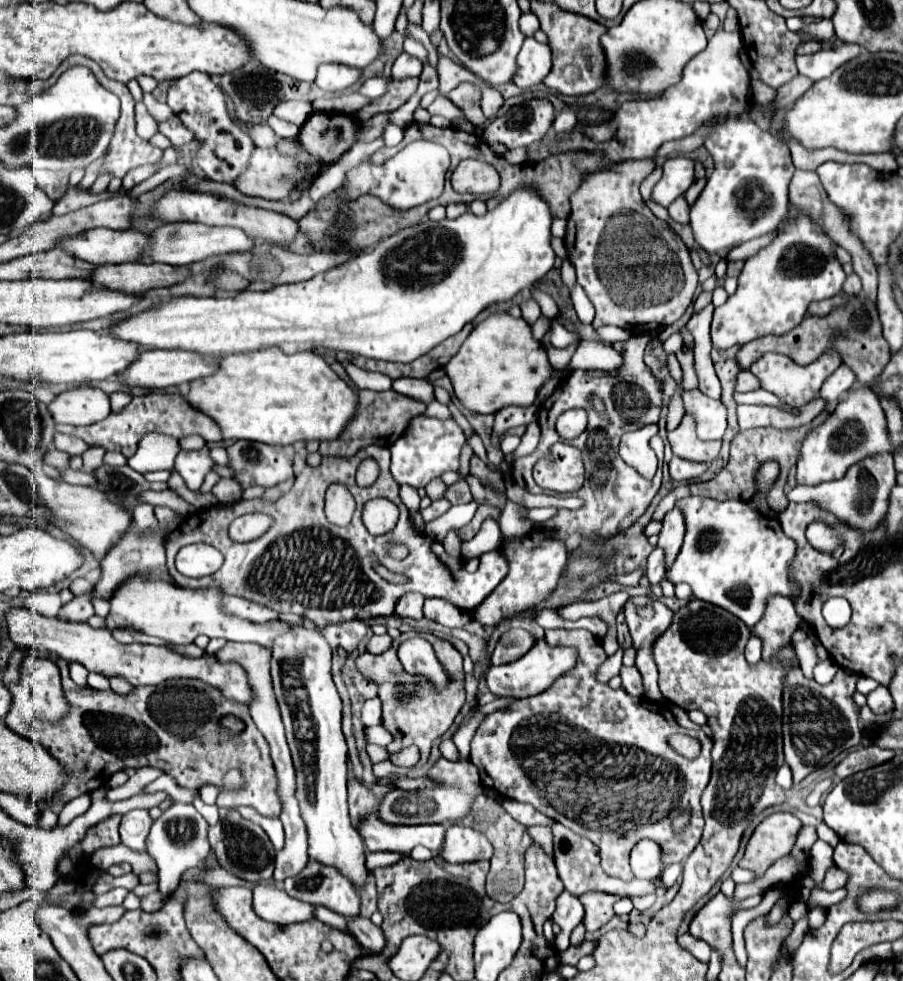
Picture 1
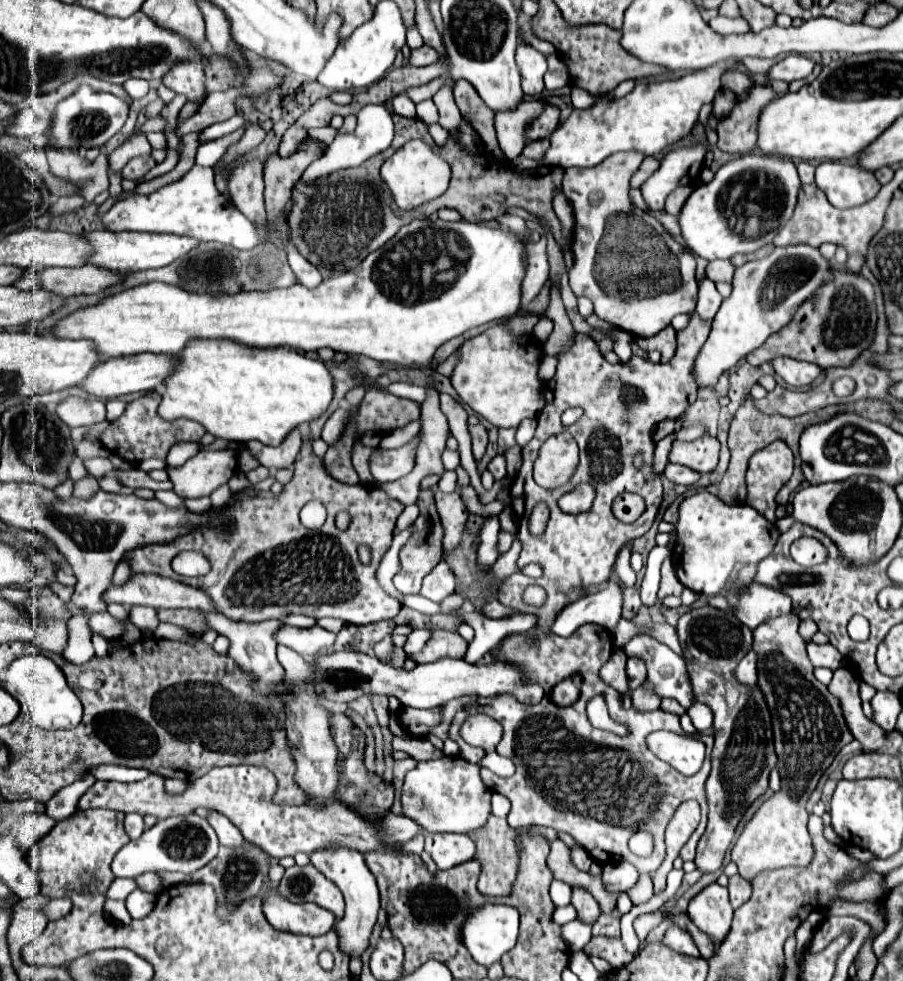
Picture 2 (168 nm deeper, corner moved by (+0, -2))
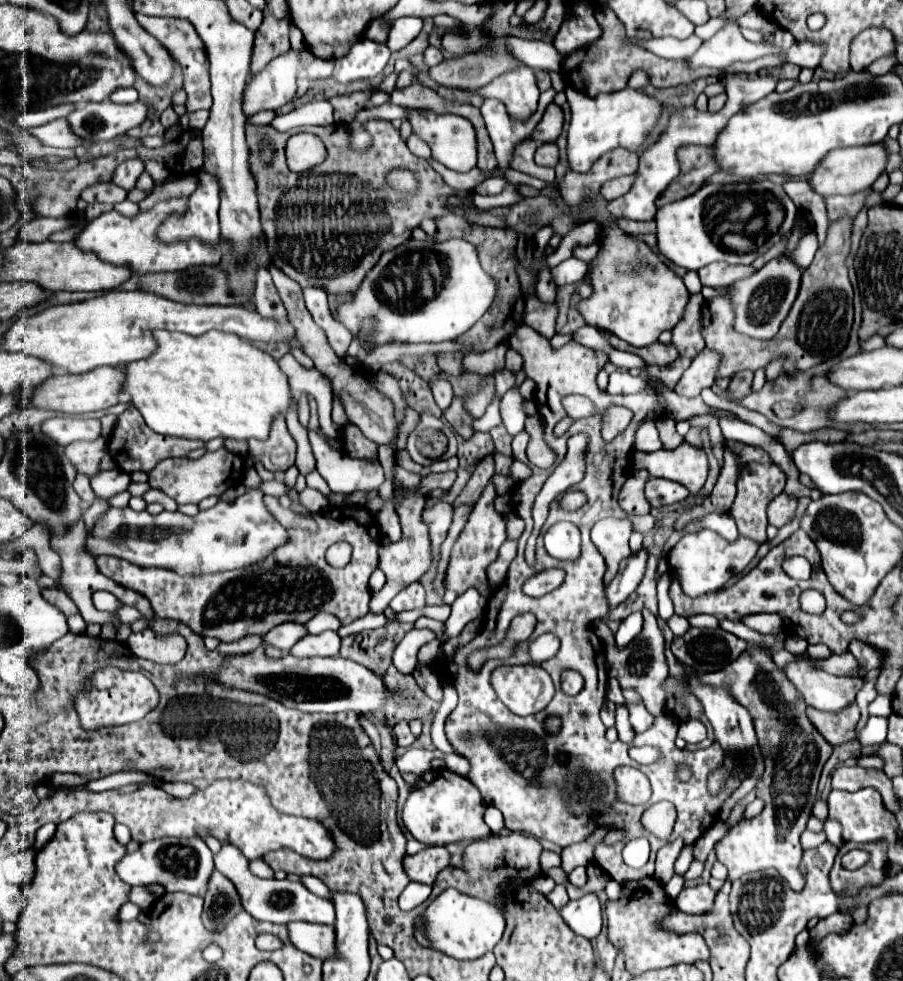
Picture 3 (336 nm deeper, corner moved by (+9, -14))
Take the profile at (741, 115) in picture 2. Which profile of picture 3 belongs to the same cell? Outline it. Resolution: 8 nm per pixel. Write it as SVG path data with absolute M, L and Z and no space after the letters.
M681 146L679 152L677 152L677 158L679 158L681 174L659 196L657 208L695 194L709 176L719 172L719 164L715 160L713 148L705 148L705 146Z

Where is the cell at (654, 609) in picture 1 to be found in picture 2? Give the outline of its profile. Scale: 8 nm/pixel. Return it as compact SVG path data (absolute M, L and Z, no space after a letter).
M640 686L632 692L632 706L636 710L656 710L660 706L660 698L652 696L652 692L646 686Z

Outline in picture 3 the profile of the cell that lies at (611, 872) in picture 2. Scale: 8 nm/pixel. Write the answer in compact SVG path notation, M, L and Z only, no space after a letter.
M587 894L579 900L569 900L567 906L559 910L567 926L577 932L577 936L585 936L587 940L595 940L601 932L601 906L595 894Z

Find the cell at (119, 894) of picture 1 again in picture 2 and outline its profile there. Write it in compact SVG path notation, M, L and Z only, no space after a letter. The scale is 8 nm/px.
M116 878L108 890L108 898L116 898L116 900L124 900L130 892L134 892L138 888L138 884L130 878Z

